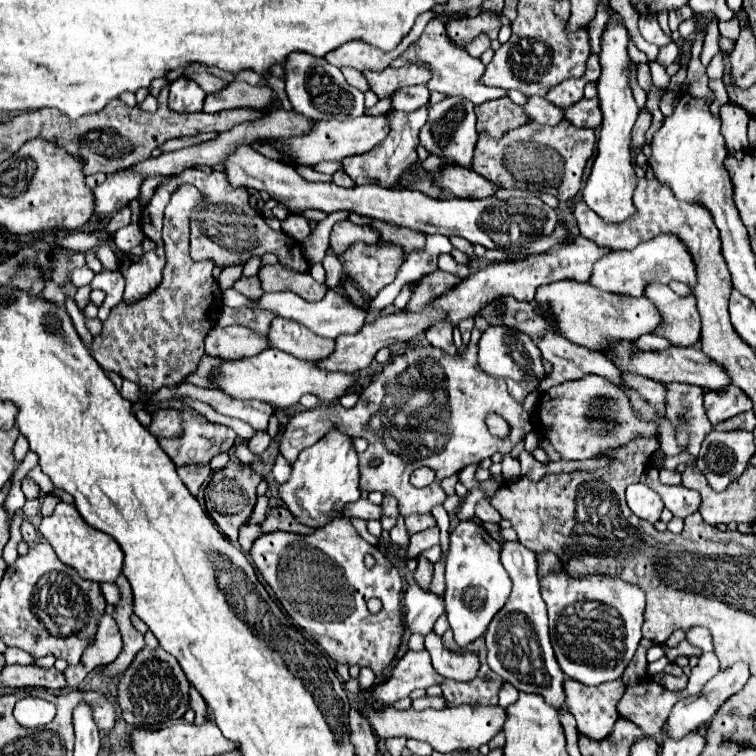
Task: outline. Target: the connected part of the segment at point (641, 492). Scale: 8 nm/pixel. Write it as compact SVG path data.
M630 484L626 488L626 502L638 518L648 520L650 524L660 520L660 512L662 512L664 504L662 504L662 498L658 496L658 492L654 492L652 488L648 488L644 484Z

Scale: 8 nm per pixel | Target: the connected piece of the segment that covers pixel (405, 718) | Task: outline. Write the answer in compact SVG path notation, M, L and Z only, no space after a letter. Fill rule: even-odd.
M360 706L360 714L370 722L374 734L380 740L394 736L416 738L428 742L436 752L454 752L460 748L480 748L488 744L494 734L504 726L506 710L500 706L454 706L446 710L396 710L394 706Z

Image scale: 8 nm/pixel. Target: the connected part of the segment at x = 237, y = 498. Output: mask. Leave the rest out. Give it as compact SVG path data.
M228 464L222 470L214 472L212 480L208 482L204 490L206 498L206 510L214 518L214 522L220 526L220 530L230 538L232 544L238 540L238 528L250 518L254 502L256 502L256 486L260 476L254 472L252 466L244 464Z

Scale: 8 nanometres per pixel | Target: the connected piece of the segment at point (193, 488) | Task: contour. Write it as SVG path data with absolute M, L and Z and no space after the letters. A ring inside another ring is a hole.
M202 464L202 466L184 466L184 468L178 470L178 476L186 484L186 488L196 496L198 490L200 490L200 486L210 480L212 470L210 470L208 464Z

